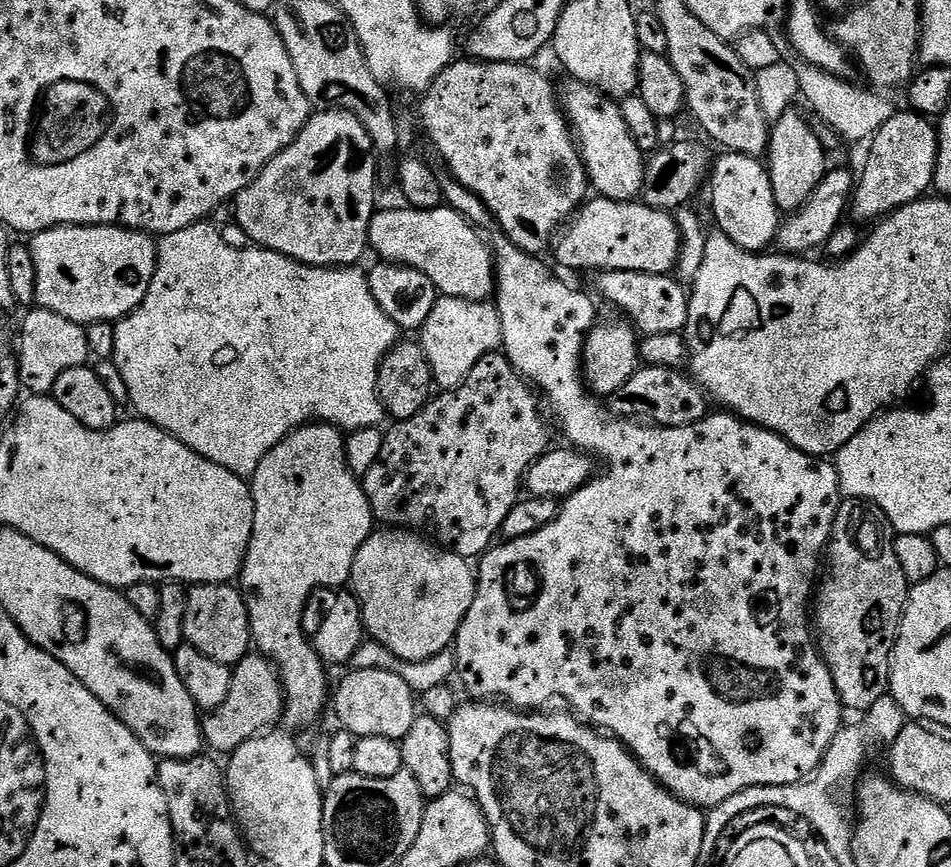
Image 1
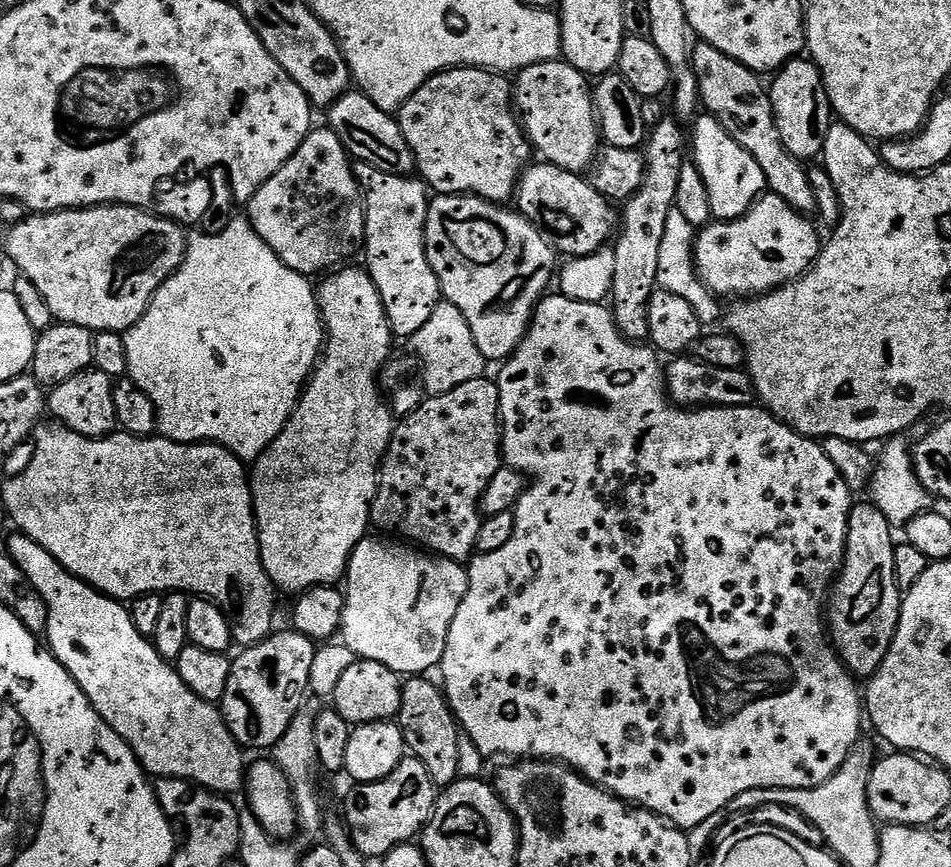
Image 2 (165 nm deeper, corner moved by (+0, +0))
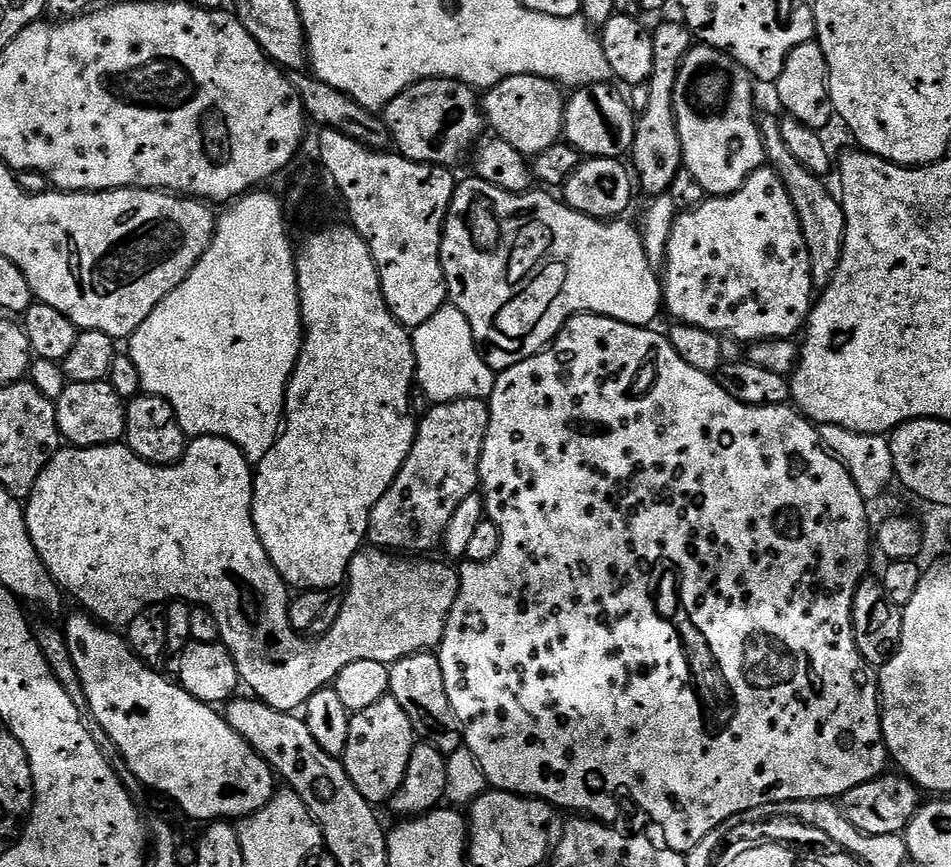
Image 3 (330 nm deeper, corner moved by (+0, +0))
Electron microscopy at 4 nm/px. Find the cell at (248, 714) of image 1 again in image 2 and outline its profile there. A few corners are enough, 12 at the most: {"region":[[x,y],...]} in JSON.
{"region":[[273,631],[232,660],[220,703],[270,750],[309,693],[317,641]]}

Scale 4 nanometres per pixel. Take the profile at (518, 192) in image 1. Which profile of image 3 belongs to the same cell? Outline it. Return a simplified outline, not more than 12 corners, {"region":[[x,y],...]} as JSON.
{"region":[[420,80],[383,108],[399,155],[455,169],[486,132],[477,89]]}

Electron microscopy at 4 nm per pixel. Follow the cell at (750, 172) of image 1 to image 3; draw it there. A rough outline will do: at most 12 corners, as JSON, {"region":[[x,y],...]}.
{"region":[[697,43],[674,82],[684,168],[709,197],[765,167],[753,76]]}

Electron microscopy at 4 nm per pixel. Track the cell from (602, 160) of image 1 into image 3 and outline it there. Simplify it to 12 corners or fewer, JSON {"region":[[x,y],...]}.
{"region":[[537,76],[487,89],[487,127],[529,158],[561,143],[565,93]]}

